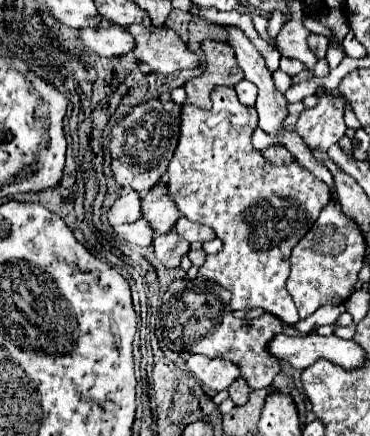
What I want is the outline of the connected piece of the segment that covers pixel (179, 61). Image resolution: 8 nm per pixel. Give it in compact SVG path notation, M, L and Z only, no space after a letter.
M129 26L127 28L129 34L135 38L137 46L133 50L135 58L147 66L151 66L153 72L159 72L159 74L173 74L173 72L179 72L179 70L185 70L185 68L199 68L201 66L201 60L197 54L193 54L189 50L189 46L181 40L181 36L175 32L175 30L169 30L165 26Z

